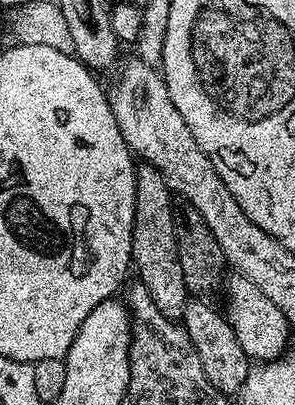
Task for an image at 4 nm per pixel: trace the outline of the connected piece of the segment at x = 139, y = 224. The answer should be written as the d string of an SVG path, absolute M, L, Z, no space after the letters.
M143 163L135 170L135 222L133 223L133 251L131 260L134 268L139 269L138 280L153 295L153 303L161 315L172 319L182 318L189 300L185 275L181 271L181 259L177 255L177 231L175 230L176 198L173 196L167 181L157 171L157 167Z

